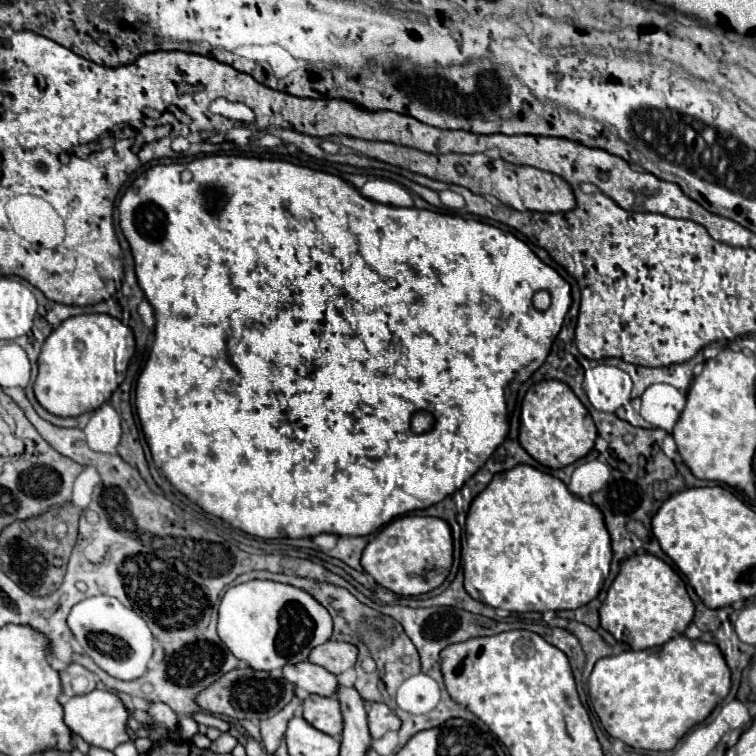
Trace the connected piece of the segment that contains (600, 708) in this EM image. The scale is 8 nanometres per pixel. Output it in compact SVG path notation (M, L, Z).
M676 636L650 650L600 658L588 678L590 702L612 738L636 750L672 750L730 692L730 668L716 644Z

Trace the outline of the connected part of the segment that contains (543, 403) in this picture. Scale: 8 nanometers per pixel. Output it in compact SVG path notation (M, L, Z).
M544 380L534 384L522 402L520 414L520 446L542 466L546 468L564 468L584 458L592 448L598 432L592 416L584 404L572 394L564 382Z

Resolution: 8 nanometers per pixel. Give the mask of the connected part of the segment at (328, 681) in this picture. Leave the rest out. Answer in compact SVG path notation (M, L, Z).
M310 662L284 666L284 678L292 682L296 688L306 690L308 694L332 696L338 690L338 678L328 670L324 670L322 666Z

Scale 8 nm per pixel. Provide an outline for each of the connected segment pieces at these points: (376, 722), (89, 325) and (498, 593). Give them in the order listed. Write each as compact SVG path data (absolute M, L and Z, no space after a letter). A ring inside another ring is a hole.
M374 702L368 710L368 726L372 738L382 738L388 730L398 730L402 722L386 704Z
M80 314L64 320L44 342L38 356L34 394L42 408L60 418L96 410L122 384L136 352L130 327L108 314Z
M526 464L492 478L486 490L474 498L467 512L465 531L466 545L461 548L464 588L474 600L494 608L508 612L580 608L598 596L610 573L611 538L602 512L594 504L572 496L562 480Z

